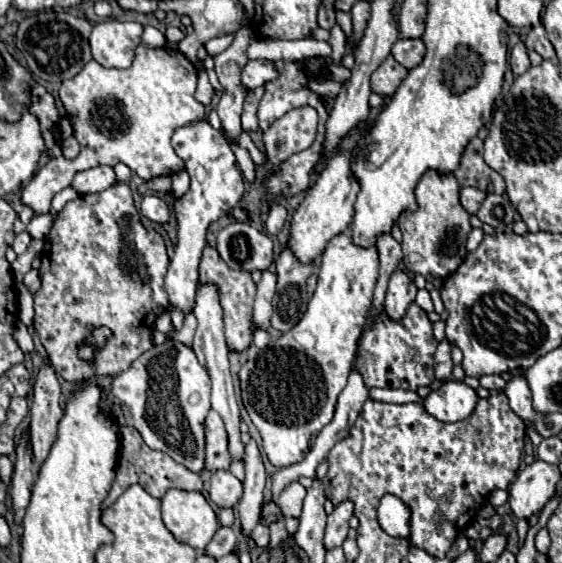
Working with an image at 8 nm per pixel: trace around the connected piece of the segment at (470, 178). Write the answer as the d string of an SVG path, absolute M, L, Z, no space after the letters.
M473 137L467 143L461 163L453 175L461 181L463 187L477 187L485 193L505 193L503 177L483 161L483 141L479 137Z

